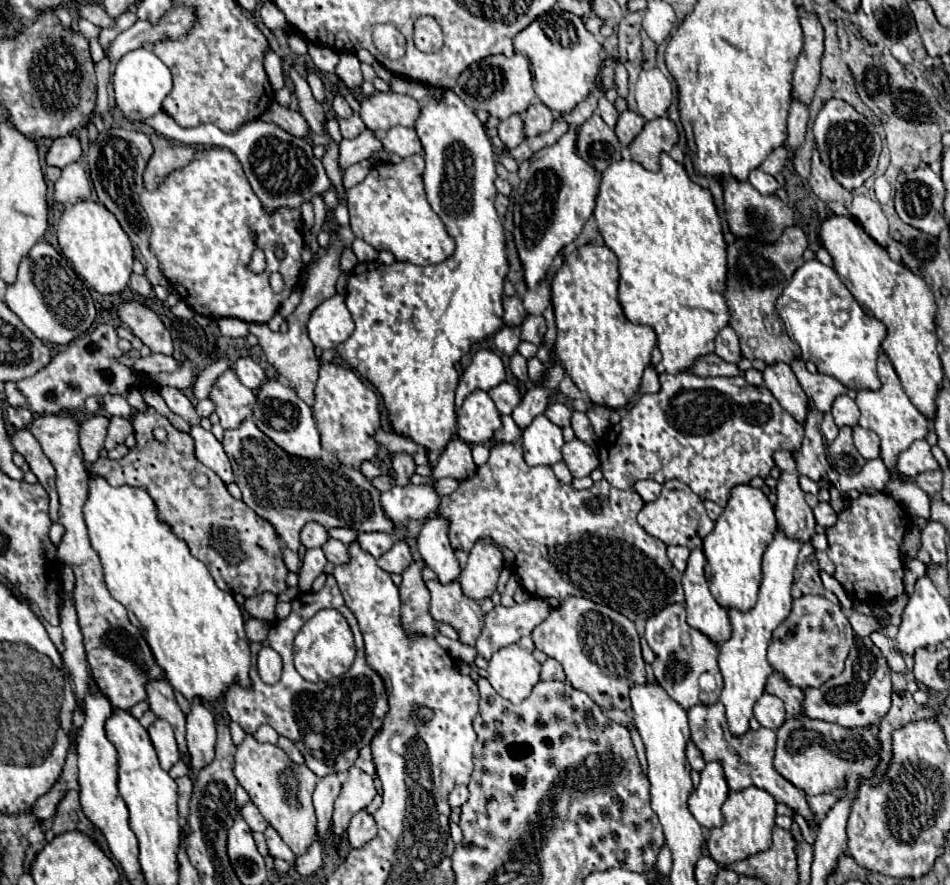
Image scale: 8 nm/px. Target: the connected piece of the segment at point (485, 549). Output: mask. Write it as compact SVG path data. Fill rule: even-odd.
M475 542L469 552L467 566L461 570L459 584L465 596L481 602L497 590L497 580L503 570L503 554L495 544Z

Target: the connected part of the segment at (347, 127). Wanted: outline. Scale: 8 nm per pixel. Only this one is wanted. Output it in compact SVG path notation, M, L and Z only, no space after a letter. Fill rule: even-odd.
M349 98L349 102L351 102L351 106L353 106L355 112L353 112L349 118L337 118L337 116L335 116L335 120L339 122L339 128L341 128L341 136L343 136L343 138L357 138L357 136L365 130L365 124L363 124L363 120L357 116L359 102L355 102L353 98Z

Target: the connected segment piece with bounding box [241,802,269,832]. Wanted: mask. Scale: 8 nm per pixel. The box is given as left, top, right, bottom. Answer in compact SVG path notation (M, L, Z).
M249 802L249 804L245 804L245 806L241 808L241 816L243 816L245 822L249 824L249 828L255 830L255 832L265 832L265 828L269 826L267 820L261 816L261 812L257 810L257 806L255 806L253 802Z

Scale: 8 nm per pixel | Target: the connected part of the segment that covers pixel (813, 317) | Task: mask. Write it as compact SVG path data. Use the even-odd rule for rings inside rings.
M817 258L805 260L779 296L777 312L787 334L799 344L801 358L805 362L813 362L821 374L833 376L853 390L877 390L881 386L877 380L877 352L881 348L881 340L885 338L885 326L861 310L833 268L821 264ZM845 310L849 318L837 326L833 316Z

